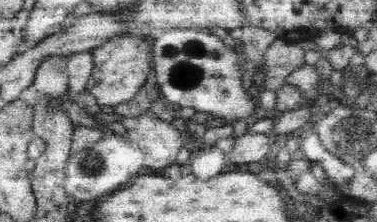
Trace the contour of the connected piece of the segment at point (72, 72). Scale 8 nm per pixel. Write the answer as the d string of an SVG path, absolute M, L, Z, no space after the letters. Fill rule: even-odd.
M79 52L72 54L67 59L67 71L69 74L69 91L67 100L51 100L50 105L54 105L56 109L62 109L65 111L64 106L73 104L76 101L76 96L81 94L87 87L87 81L91 77L93 69L93 56L91 52Z

